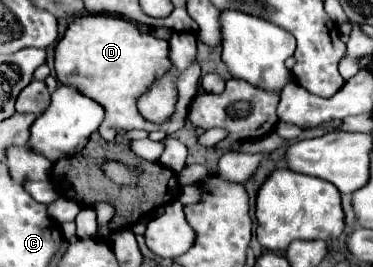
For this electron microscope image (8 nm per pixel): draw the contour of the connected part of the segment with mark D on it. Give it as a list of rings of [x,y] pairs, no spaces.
[[[81,16],[81,18],[75,18],[65,36],[57,42],[55,46],[55,74],[57,74],[57,80],[63,82],[63,84],[71,84],[75,86],[81,94],[87,94],[89,98],[97,100],[103,108],[105,108],[105,120],[103,124],[99,126],[99,132],[101,134],[117,134],[119,130],[163,130],[165,134],[173,134],[175,130],[179,130],[183,124],[185,124],[185,116],[187,116],[187,108],[195,96],[195,90],[199,86],[199,64],[193,62],[187,70],[183,70],[183,74],[179,74],[177,78],[177,104],[175,104],[175,112],[173,116],[163,122],[163,124],[155,124],[155,122],[149,122],[141,116],[139,108],[137,108],[137,100],[141,94],[145,94],[159,78],[163,78],[163,74],[171,72],[171,58],[169,58],[169,42],[167,40],[161,40],[161,38],[155,38],[151,34],[141,34],[137,30],[137,26],[133,22],[127,22],[123,18],[115,18],[115,16]]]

